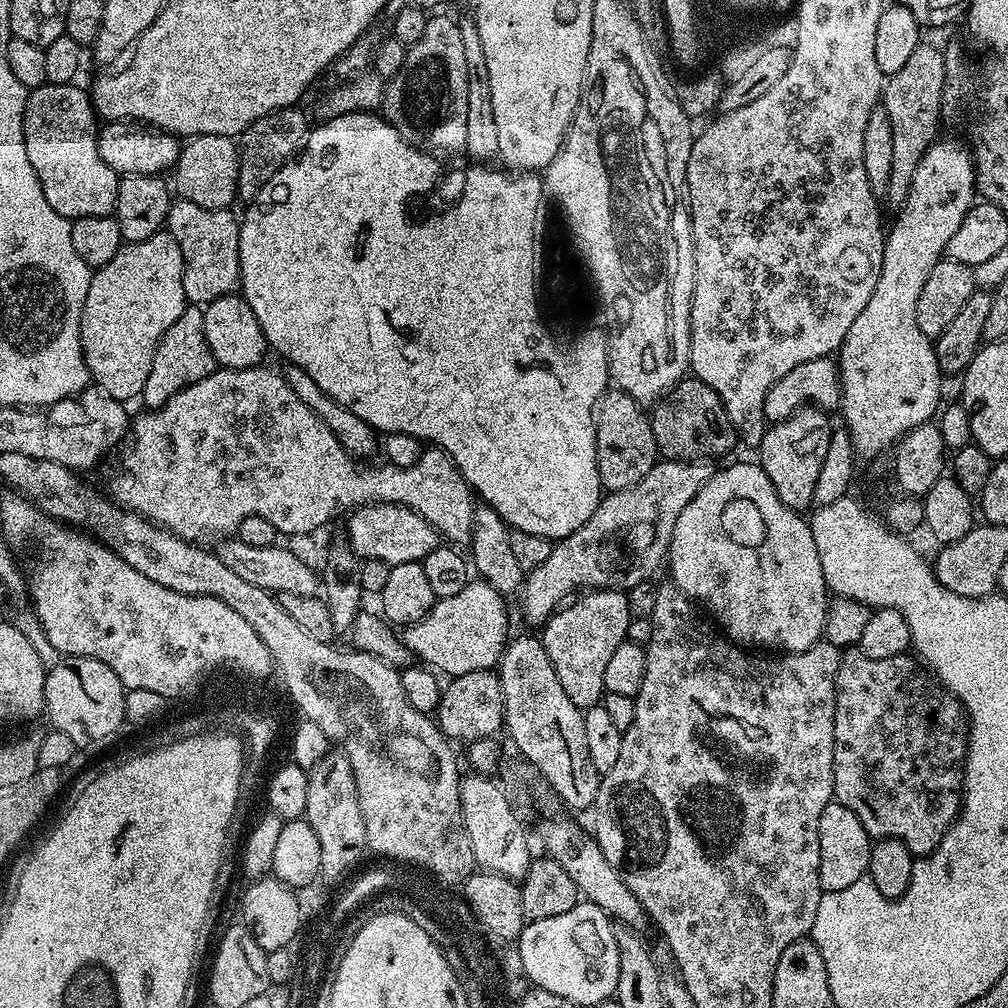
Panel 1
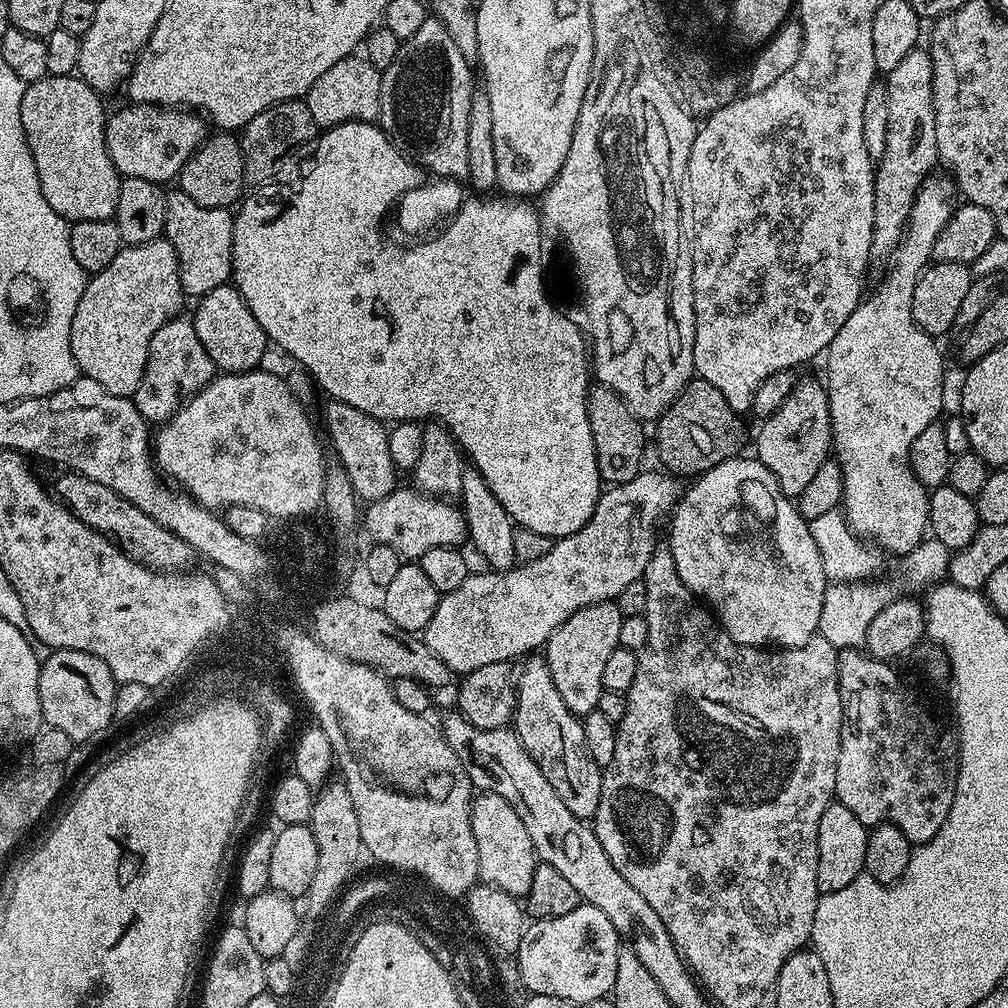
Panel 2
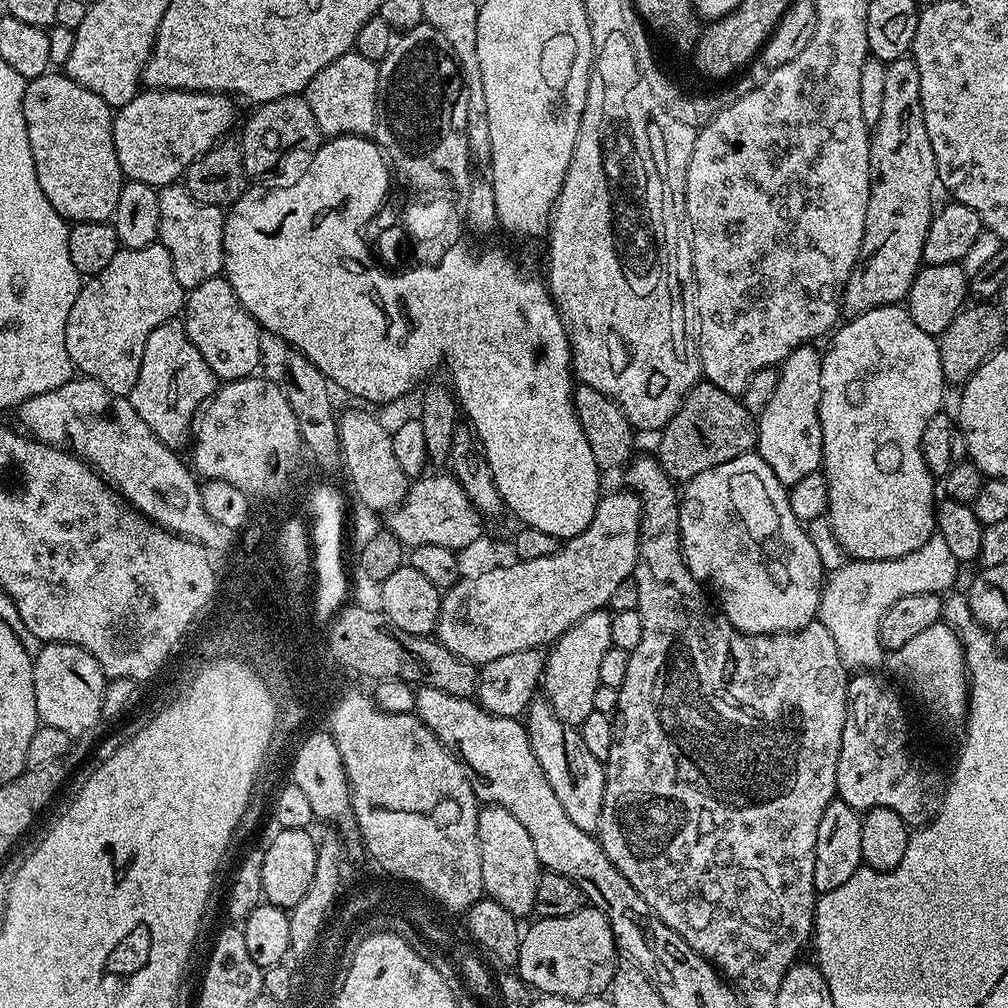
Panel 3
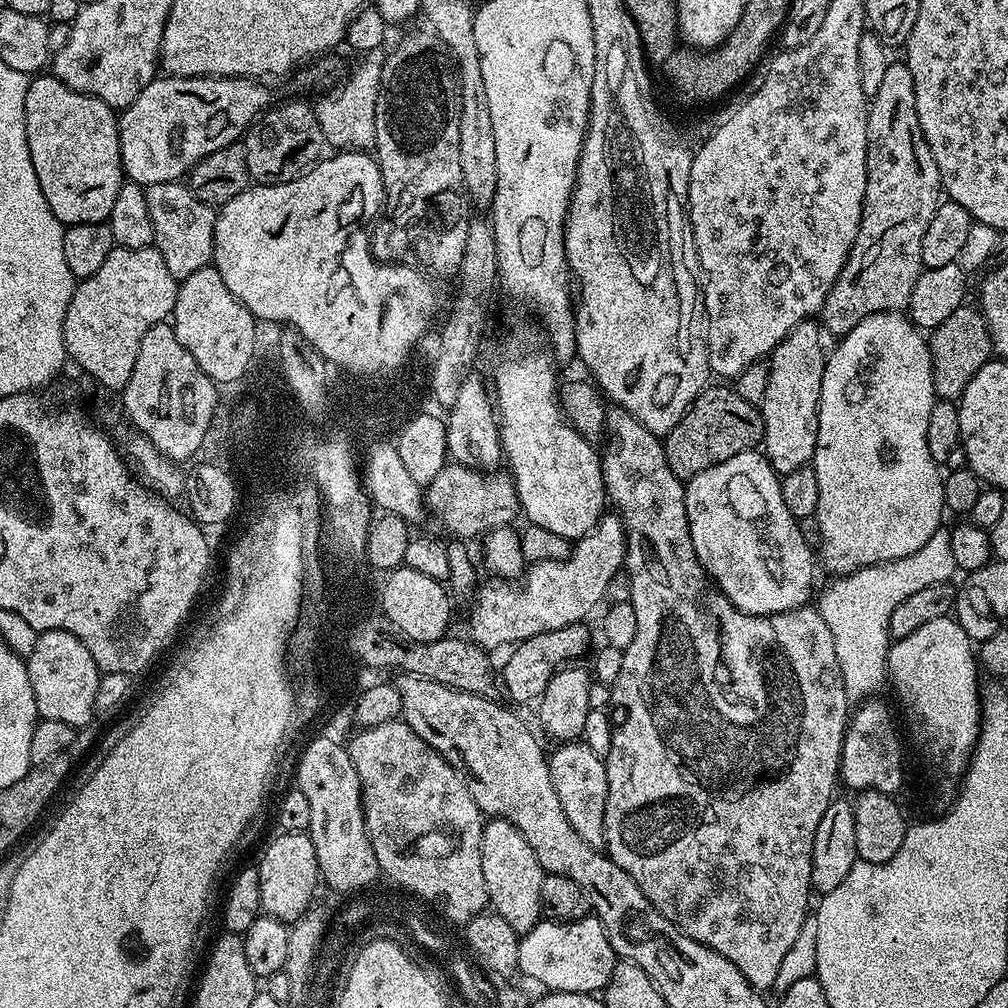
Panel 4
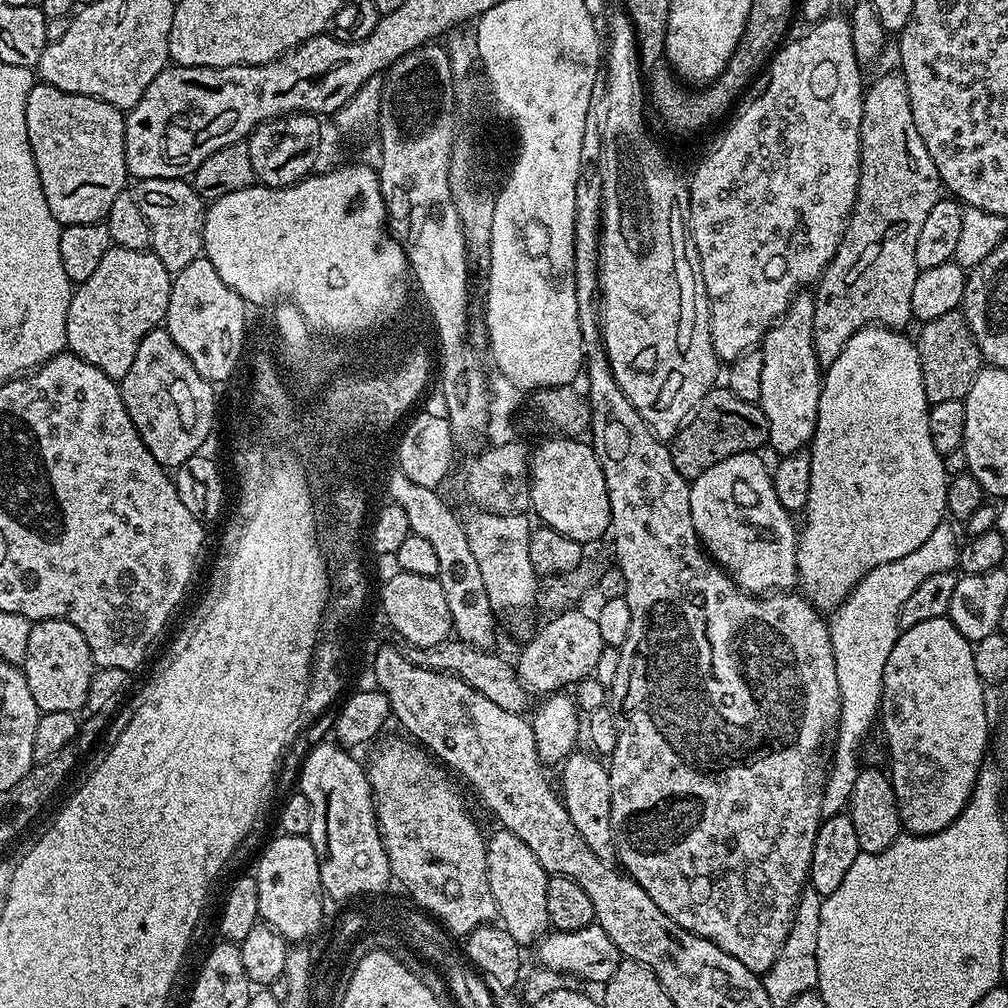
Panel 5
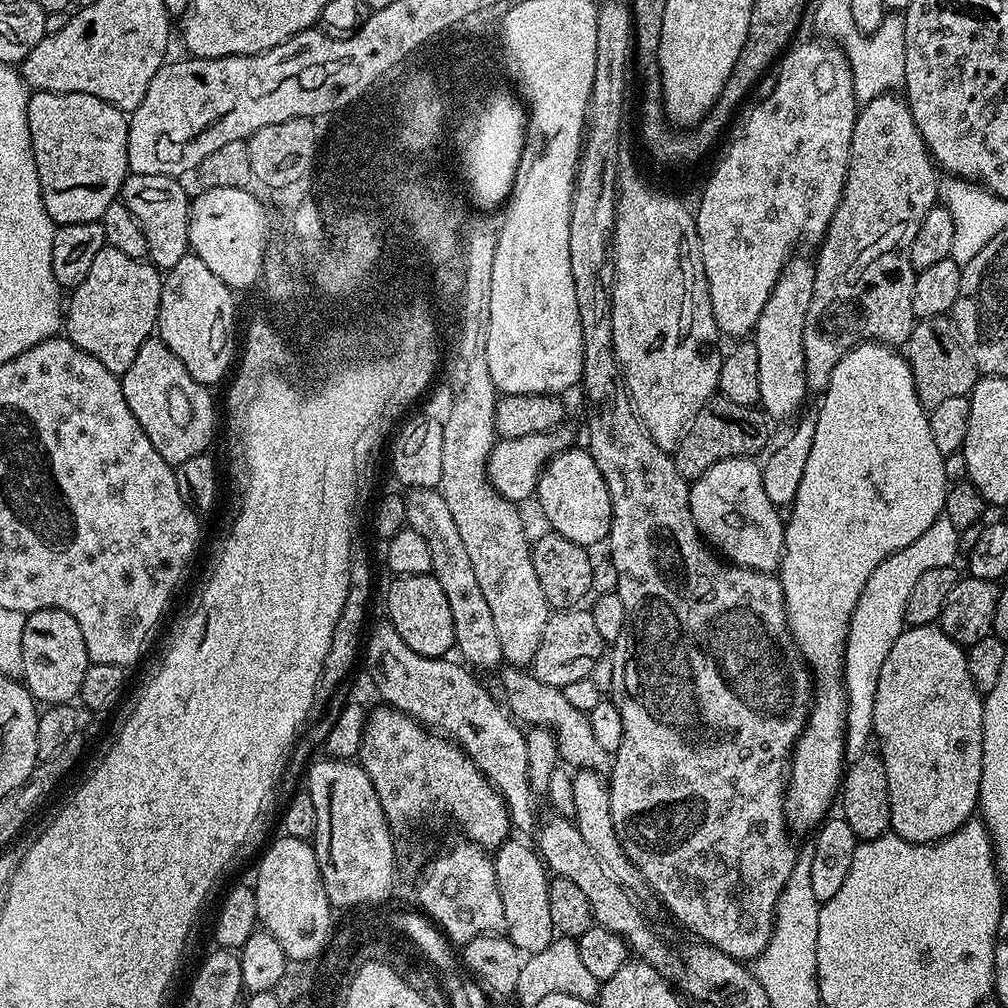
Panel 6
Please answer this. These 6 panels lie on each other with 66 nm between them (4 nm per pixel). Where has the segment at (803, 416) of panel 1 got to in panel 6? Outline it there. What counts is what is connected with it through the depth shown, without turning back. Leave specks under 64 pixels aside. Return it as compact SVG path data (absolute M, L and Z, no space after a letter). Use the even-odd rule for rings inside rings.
M811 259L789 260L766 306L762 306L762 314L758 314L754 329L754 343L758 350L758 390L763 411L773 421L788 420L792 415L795 417L805 407L804 395L810 392L802 334L806 314L810 310L810 298L814 298L815 277L816 266Z

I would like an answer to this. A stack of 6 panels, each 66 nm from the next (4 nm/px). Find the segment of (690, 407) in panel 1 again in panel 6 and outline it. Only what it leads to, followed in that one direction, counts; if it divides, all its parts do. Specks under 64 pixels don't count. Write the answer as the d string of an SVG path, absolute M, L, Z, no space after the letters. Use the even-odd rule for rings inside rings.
M713 396L689 422L684 430L684 437L674 449L678 474L682 474L684 480L691 482L706 474L706 470L710 470L710 466L718 462L743 456L759 457L759 452L763 453L769 447L768 424L770 425L769 417L759 407L738 406L738 402L730 402L725 396Z

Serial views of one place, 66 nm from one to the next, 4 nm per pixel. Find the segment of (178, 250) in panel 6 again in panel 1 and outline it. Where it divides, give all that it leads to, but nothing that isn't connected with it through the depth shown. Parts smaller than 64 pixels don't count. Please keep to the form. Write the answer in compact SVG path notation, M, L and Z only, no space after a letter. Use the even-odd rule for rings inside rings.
M173 199L168 205L166 230L178 242L184 259L184 277L182 290L185 301L192 306L206 306L223 296L233 295L240 286L240 259L238 258L238 238L240 237L240 220L232 217L227 208L222 210L206 210L202 206L194 206L194 202Z

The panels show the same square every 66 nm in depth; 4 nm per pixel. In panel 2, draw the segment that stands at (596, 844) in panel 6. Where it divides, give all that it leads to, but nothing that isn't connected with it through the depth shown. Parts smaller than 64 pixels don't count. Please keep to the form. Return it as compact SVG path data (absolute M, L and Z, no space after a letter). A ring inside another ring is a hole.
M532 654L523 661L515 677L516 715L514 731L522 746L534 758L538 770L546 774L546 782L558 790L558 798L566 802L566 810L580 820L591 821L598 810L598 802L602 794L601 765L594 762L586 746L586 734L581 717L576 716L562 702L562 694L558 694L558 686L554 686L554 678L550 678L547 660Z

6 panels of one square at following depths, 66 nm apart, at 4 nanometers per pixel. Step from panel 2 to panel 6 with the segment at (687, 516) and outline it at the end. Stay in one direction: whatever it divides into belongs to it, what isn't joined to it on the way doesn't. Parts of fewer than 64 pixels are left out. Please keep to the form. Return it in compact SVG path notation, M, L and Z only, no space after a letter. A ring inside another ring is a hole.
M743 456L742 458L730 458L726 462L718 462L714 466L710 466L710 470L706 470L706 474L691 481L688 490L690 510L700 535L725 561L742 568L750 568L753 572L775 573L784 556L786 520L781 509L776 508L774 502L770 502L769 496L766 495L766 489L762 486L761 465L756 463L755 459Z

